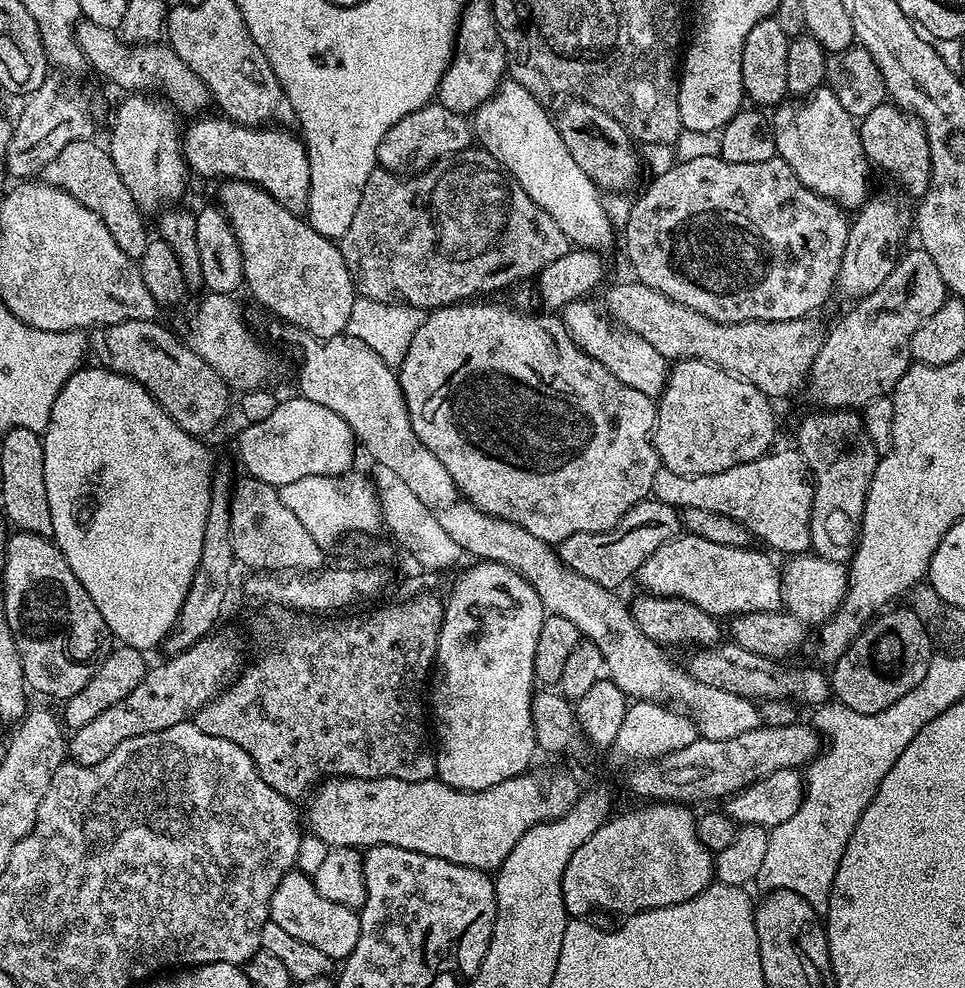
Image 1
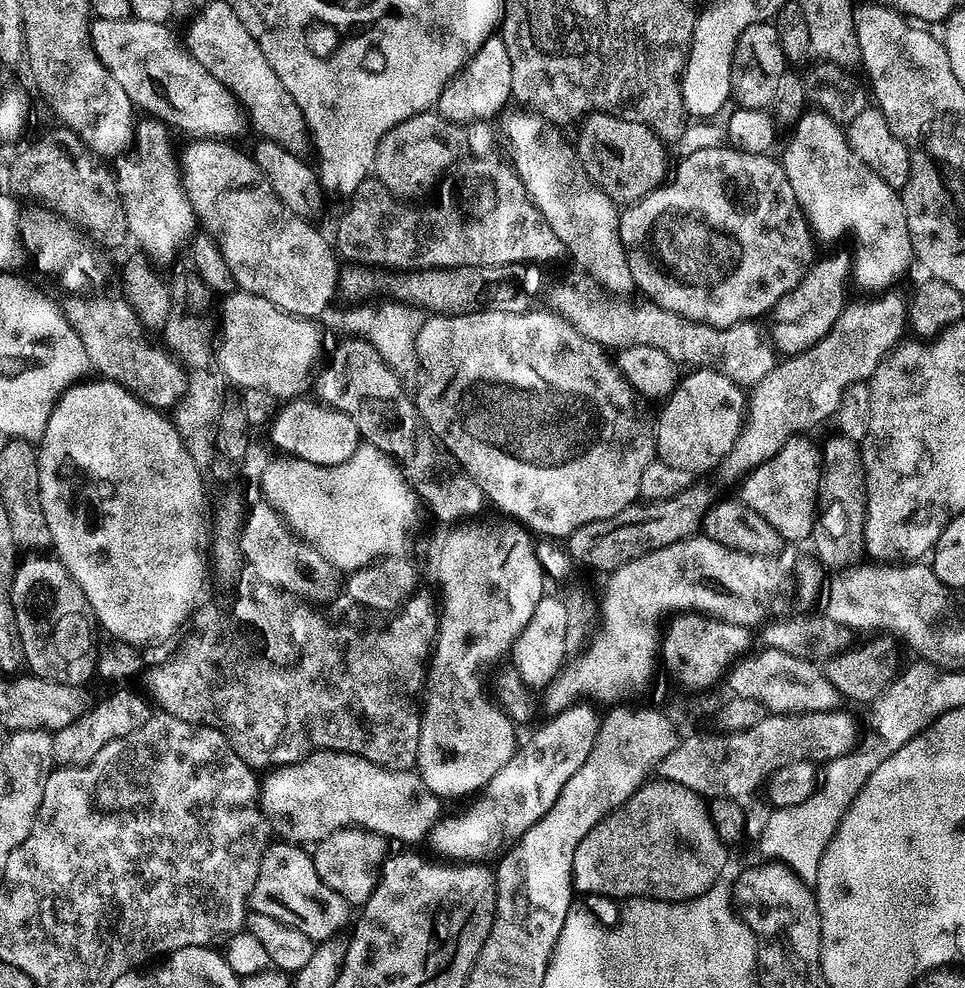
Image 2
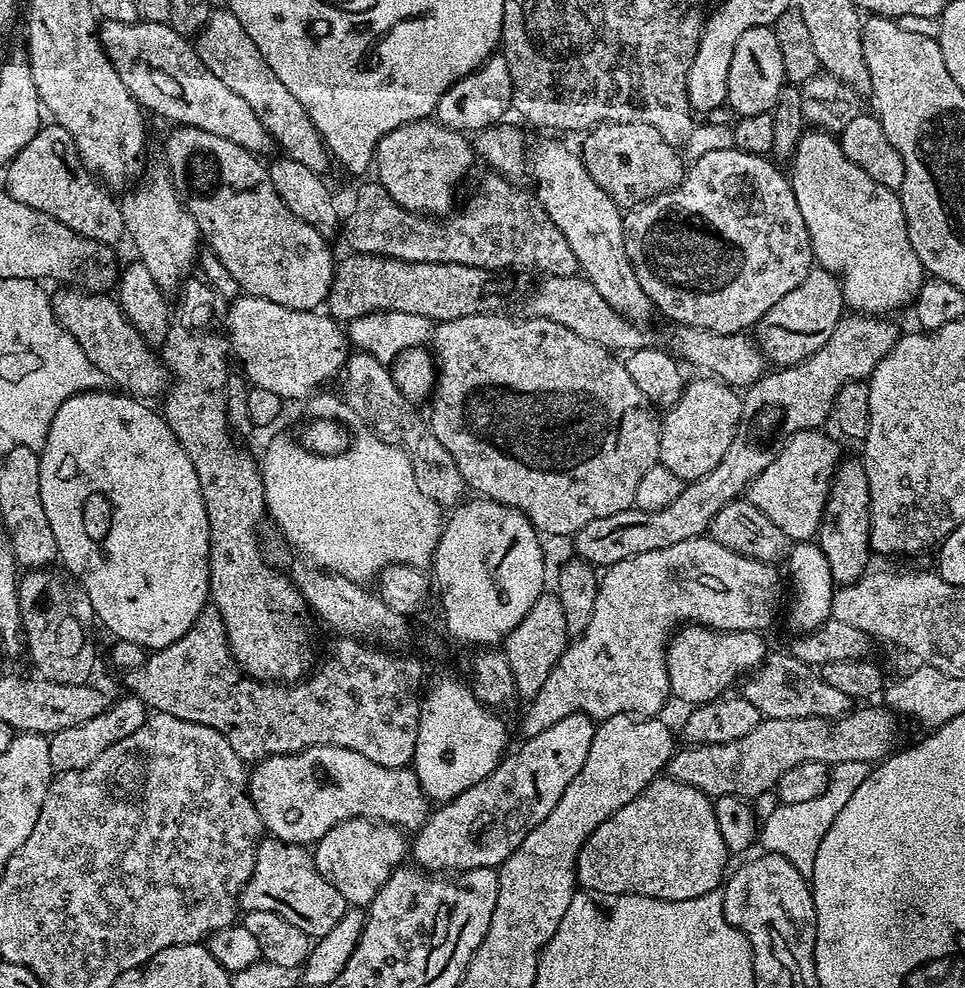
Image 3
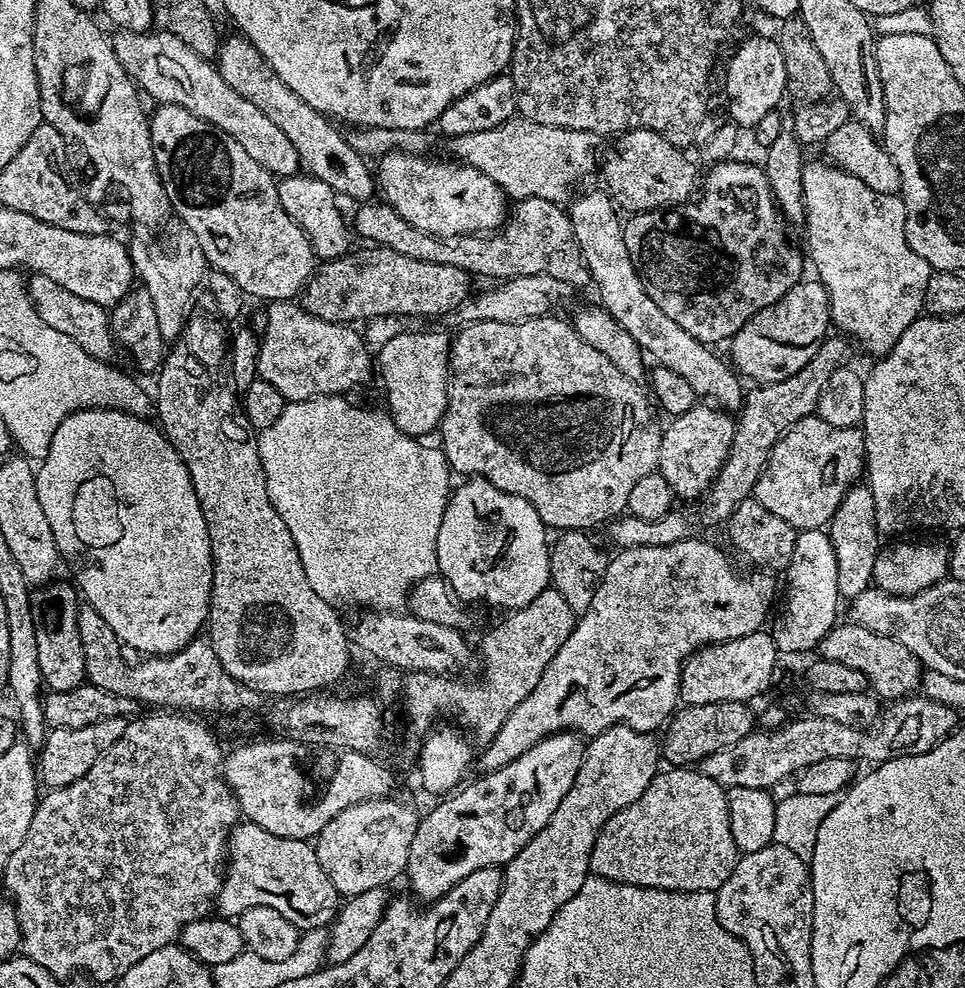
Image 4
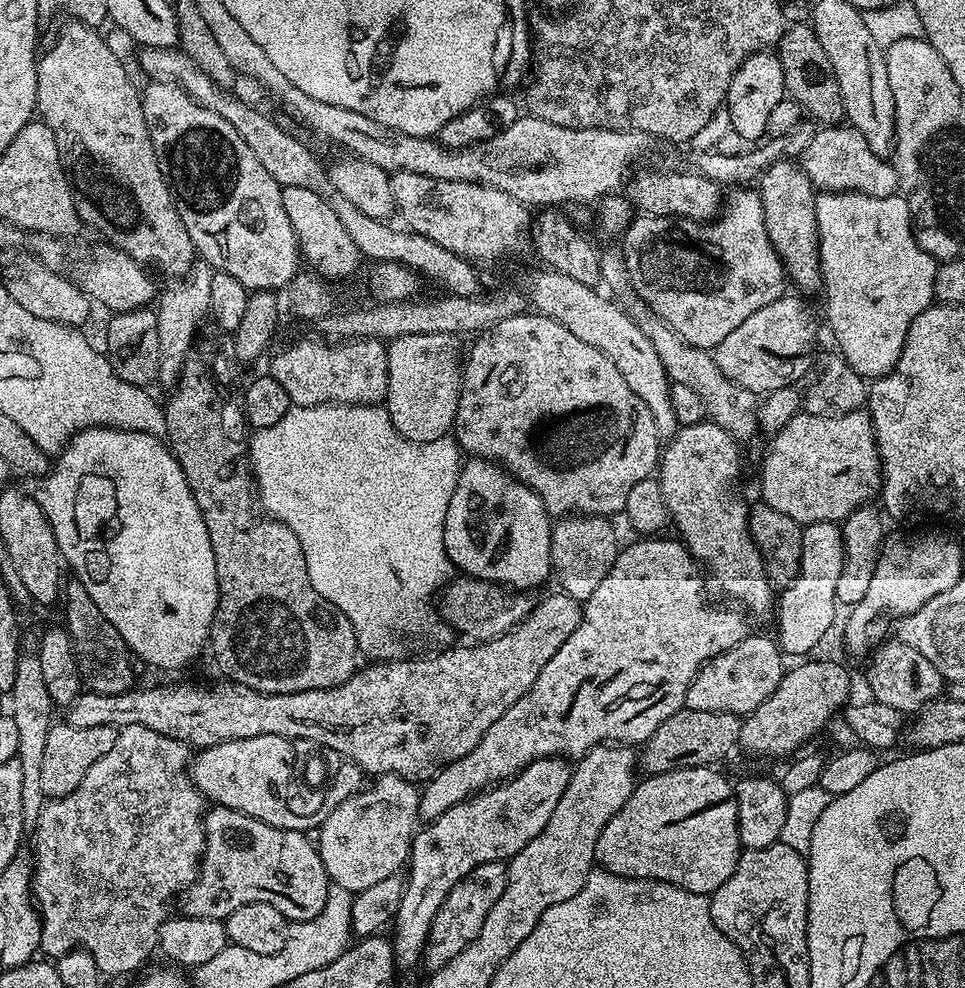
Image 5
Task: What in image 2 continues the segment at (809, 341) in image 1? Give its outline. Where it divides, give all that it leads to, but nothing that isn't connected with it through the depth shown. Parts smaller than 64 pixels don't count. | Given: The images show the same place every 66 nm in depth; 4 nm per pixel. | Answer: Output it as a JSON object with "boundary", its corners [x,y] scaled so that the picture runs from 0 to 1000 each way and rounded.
{"boundary":[[[604,282],[577,296],[576,300],[580,303],[578,315],[607,342],[611,342],[627,354],[641,354],[653,350],[678,350],[678,354],[686,354],[686,358],[690,358],[690,362],[694,362],[701,368],[706,370],[714,368],[712,371],[717,374],[735,372],[747,377],[752,383],[768,391],[785,390],[790,387],[790,383],[794,383],[794,379],[804,373],[806,361],[803,354],[796,349],[791,334],[785,330],[787,327],[768,326],[755,332],[741,332],[735,328],[719,326],[715,322],[707,322],[707,318],[698,318],[698,314],[690,314],[670,302],[651,304],[655,302],[647,298],[629,296],[618,283]]]}

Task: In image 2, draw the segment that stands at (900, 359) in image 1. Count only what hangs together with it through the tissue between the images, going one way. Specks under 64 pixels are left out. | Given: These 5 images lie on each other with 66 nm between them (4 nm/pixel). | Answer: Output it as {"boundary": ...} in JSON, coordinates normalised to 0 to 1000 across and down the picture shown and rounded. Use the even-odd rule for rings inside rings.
{"boundary":[[[924,300],[916,309],[902,309],[899,316],[895,312],[883,312],[876,312],[863,332],[846,349],[820,359],[819,364],[811,363],[805,367],[804,373],[778,394],[777,424],[772,426],[771,434],[752,467],[756,481],[770,483],[780,474],[790,472],[790,468],[802,464],[820,441],[840,438],[840,433],[848,432],[853,425],[861,426],[870,416],[878,394],[887,388],[903,386],[912,373],[934,343],[933,304]],[[899,328],[904,331],[901,336]],[[911,328],[912,336],[908,333]]]}

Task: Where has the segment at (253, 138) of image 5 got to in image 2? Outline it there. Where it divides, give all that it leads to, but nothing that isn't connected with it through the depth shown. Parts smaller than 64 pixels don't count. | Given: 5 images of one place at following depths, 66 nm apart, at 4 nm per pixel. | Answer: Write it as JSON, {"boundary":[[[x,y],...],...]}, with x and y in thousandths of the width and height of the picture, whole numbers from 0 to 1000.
{"boundary":[[[99,16],[91,25],[91,38],[95,41],[95,51],[114,71],[115,78],[122,83],[137,105],[145,112],[151,112],[154,118],[166,121],[181,133],[193,134],[196,139],[212,142],[238,142],[249,132],[251,111],[240,93],[232,87],[211,67],[196,55],[192,46],[178,34],[175,25],[147,22],[138,16],[126,19]]]}

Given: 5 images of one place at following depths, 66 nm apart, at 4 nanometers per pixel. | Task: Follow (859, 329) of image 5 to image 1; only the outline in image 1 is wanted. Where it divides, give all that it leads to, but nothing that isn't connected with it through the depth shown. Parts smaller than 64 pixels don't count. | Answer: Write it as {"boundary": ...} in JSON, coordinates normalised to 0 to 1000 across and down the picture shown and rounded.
{"boundary":[[[851,87],[824,103],[809,104],[801,113],[804,114],[799,114],[798,120],[804,158],[813,162],[819,172],[823,172],[831,188],[857,202],[869,204],[879,213],[886,212],[899,201],[902,167],[893,152],[888,122],[873,111],[868,99],[864,99],[857,87]]]}

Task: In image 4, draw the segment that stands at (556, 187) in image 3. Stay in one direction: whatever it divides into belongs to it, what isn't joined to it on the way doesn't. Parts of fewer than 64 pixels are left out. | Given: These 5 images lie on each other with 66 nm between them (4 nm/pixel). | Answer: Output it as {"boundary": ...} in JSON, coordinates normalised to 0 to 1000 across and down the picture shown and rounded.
{"boundary":[[[621,193],[599,199],[591,210],[595,241],[609,267],[616,293],[622,299],[621,307],[640,326],[640,330],[661,346],[664,356],[675,363],[677,360],[683,371],[711,383],[722,403],[755,419],[766,418],[773,400],[773,393],[767,390],[768,382],[760,376],[753,363],[745,364],[735,349],[711,338],[711,334],[707,334],[707,330],[703,330],[703,326],[698,326],[698,322],[694,322],[694,318],[690,318],[678,302],[674,302],[653,261],[653,253],[649,253],[645,223],[638,220],[639,207],[629,193]]]}

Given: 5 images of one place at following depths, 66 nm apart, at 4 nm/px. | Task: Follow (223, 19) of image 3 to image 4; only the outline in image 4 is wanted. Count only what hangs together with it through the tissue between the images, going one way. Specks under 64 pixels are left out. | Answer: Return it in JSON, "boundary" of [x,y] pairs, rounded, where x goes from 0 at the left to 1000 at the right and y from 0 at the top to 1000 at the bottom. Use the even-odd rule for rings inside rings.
{"boundary":[[[251,34],[233,35],[228,41],[228,52],[222,58],[235,87],[258,103],[263,103],[301,140],[309,154],[314,171],[325,180],[338,184],[348,193],[349,199],[362,198],[368,204],[381,204],[387,201],[385,193],[392,190],[387,171],[381,171],[382,163],[362,146],[362,139],[351,134],[349,127],[336,117],[325,107],[313,103],[285,71],[272,59],[272,55]],[[348,129],[348,130],[347,130]]]}

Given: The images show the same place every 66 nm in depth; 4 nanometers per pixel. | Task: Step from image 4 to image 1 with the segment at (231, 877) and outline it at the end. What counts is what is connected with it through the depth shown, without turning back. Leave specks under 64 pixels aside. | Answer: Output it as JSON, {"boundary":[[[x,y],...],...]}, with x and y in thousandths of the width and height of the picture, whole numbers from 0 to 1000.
{"boundary":[[[312,881],[296,884],[290,890],[289,897],[278,914],[278,925],[281,934],[292,937],[296,945],[305,945],[309,953],[317,953],[334,962],[346,974],[355,974],[371,957],[373,929],[368,919],[360,919],[353,915],[342,913],[342,909],[334,909],[327,900],[327,892]]]}

